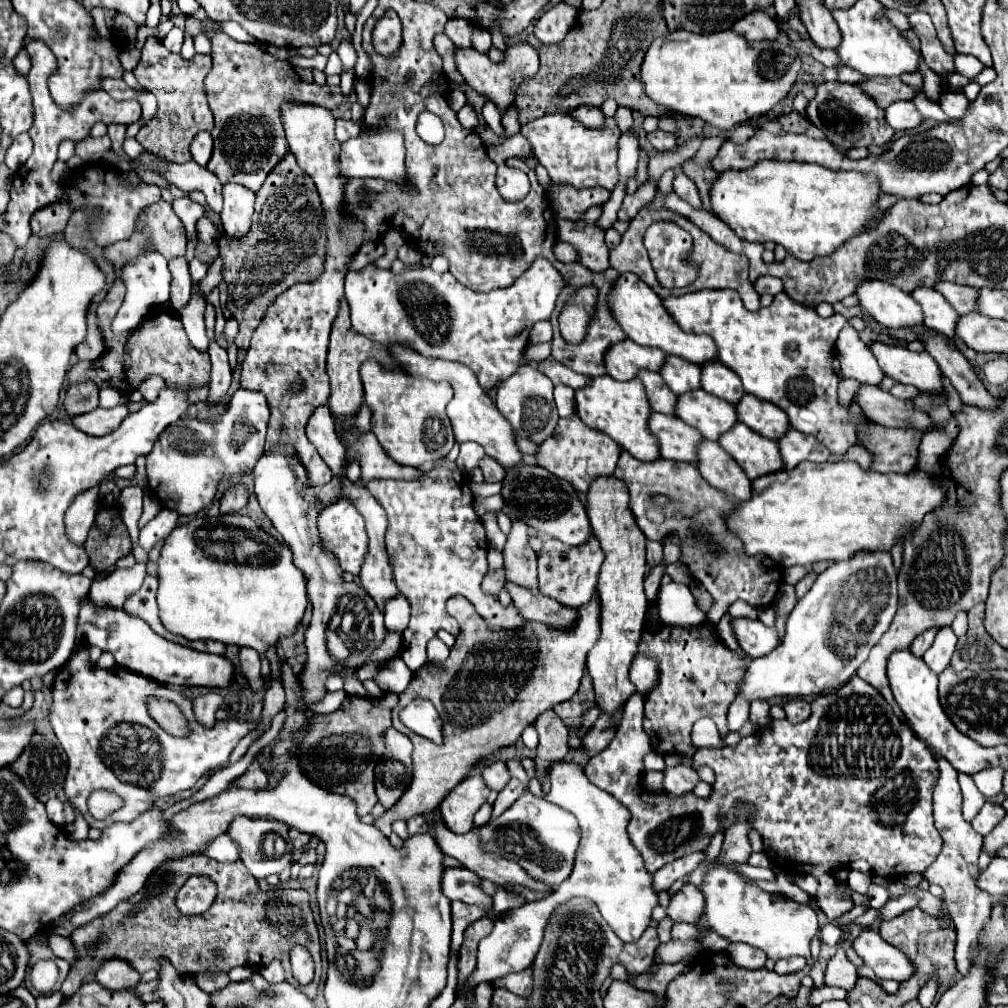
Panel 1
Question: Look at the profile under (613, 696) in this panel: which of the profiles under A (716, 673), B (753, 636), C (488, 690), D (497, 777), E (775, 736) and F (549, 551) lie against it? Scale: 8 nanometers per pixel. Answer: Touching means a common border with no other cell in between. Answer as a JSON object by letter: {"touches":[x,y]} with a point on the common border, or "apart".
{"A":{"touches":[639,641]},"B":"apart","C":{"touches":[600,629]},"D":"apart","E":{"touches":[628,698]},"F":{"touches":[602,561]}}

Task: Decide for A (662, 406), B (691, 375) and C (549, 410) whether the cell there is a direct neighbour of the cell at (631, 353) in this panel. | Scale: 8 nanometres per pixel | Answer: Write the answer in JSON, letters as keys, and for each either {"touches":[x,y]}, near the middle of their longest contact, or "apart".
{"A":{"touches":[646,370]},"B":{"touches":[662,363]},"C":"apart"}

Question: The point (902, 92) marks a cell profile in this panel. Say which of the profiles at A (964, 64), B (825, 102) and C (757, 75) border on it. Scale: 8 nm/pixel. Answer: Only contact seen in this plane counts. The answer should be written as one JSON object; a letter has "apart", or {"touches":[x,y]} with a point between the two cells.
{"A":"apart","B":{"touches":[868,97]},"C":"apart"}

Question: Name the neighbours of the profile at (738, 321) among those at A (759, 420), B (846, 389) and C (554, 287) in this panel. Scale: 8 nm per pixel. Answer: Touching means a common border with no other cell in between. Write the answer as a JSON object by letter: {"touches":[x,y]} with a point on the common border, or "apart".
{"A":{"touches":[771,403]},"B":{"touches":[838,399]},"C":"apart"}

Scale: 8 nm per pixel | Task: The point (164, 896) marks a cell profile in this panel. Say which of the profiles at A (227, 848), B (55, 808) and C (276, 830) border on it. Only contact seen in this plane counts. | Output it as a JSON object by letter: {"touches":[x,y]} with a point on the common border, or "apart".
{"A":{"touches":[228,862]},"B":"apart","C":{"touches":[249,870]}}

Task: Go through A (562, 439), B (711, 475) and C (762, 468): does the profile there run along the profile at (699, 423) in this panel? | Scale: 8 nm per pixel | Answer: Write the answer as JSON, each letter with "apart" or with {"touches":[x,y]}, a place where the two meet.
{"A":"apart","B":{"touches":[709,439]},"C":{"touches":[727,430]}}

